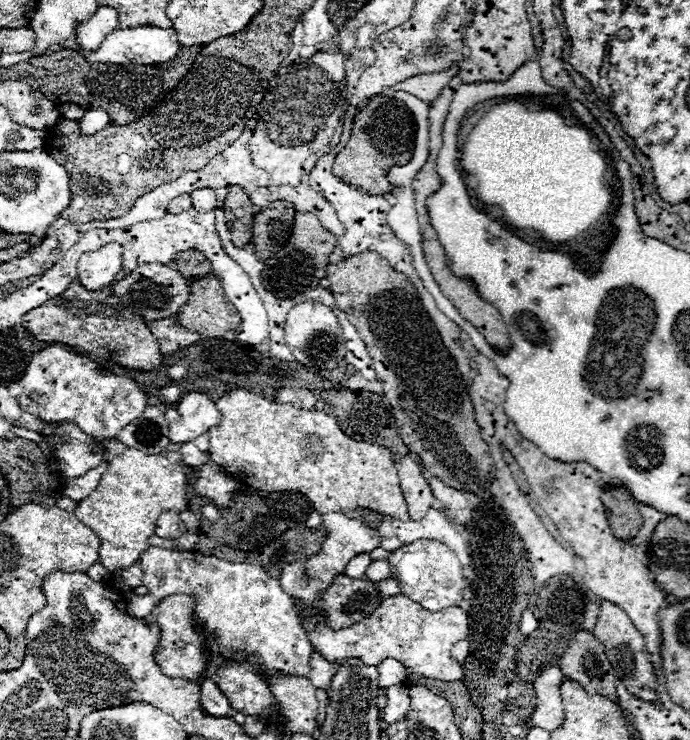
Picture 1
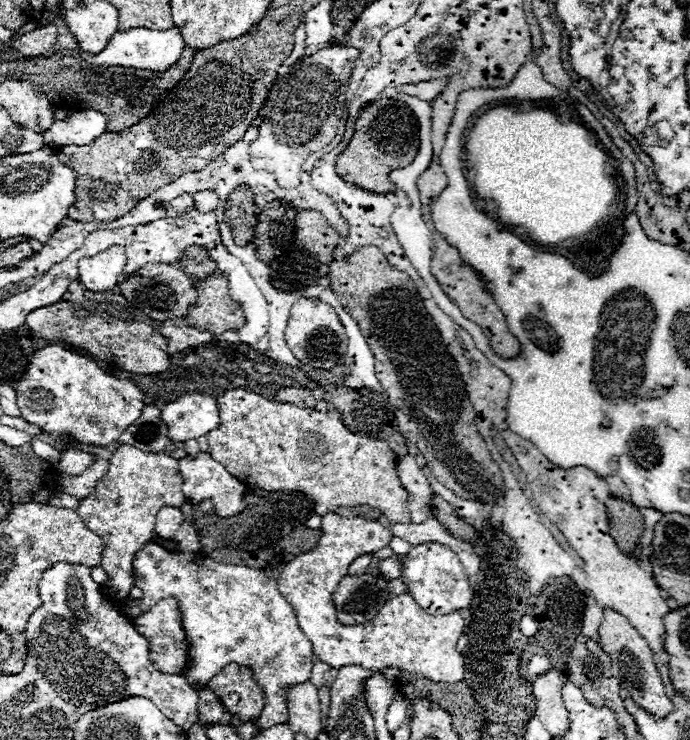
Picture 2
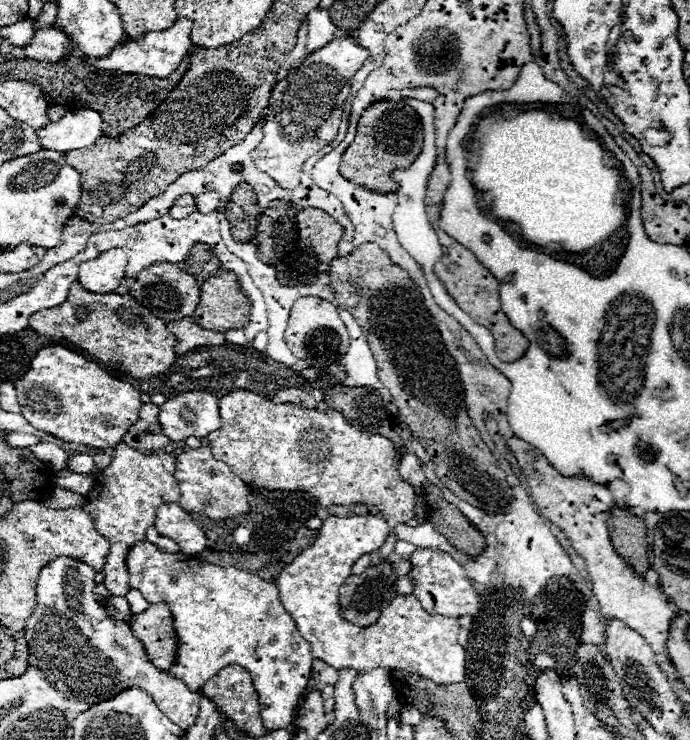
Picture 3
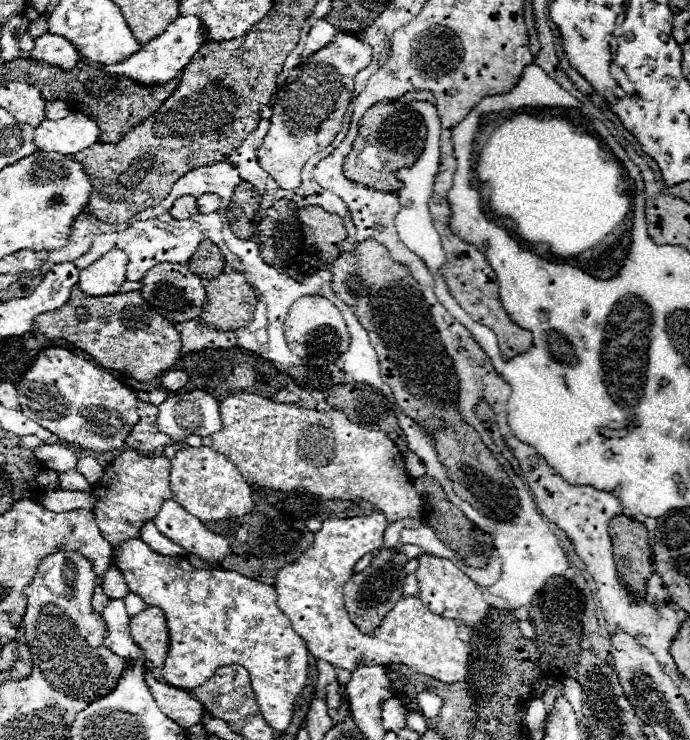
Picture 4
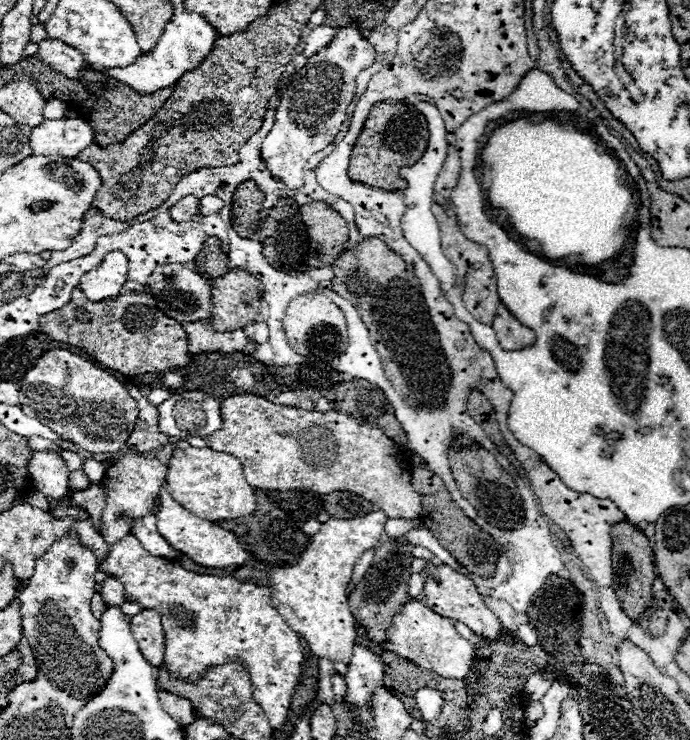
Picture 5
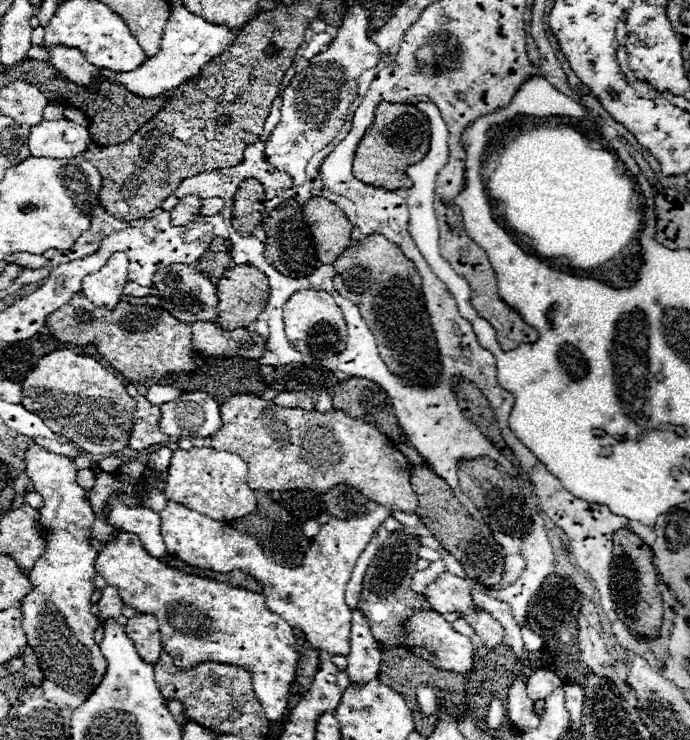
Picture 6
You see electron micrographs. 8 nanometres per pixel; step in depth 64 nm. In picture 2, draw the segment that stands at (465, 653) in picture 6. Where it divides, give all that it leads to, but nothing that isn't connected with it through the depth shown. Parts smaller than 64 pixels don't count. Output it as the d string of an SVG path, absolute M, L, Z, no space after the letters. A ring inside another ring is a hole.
M334 512L322 516L322 532L316 550L296 556L284 566L284 572L278 578L278 590L292 602L298 626L312 642L314 656L328 662L332 668L342 668L346 664L360 664L370 670L398 666L400 670L420 674L434 682L454 684L464 680L464 658L456 652L456 642L464 634L466 622L458 610L434 616L422 610L410 594L400 594L382 606L376 616L376 626L356 628L336 620L330 596L340 578L348 574L348 566L354 558L384 548L392 534L382 528L378 520L366 520L360 516L344 518Z

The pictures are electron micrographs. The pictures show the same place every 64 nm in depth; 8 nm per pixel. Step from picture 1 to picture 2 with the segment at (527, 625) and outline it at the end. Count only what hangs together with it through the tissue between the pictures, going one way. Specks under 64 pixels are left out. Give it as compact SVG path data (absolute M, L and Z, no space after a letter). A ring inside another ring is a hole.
M524 614L524 616L522 616L522 620L520 620L519 629L524 636L534 636L534 634L538 632L538 622L536 622L536 618L534 618L534 616Z

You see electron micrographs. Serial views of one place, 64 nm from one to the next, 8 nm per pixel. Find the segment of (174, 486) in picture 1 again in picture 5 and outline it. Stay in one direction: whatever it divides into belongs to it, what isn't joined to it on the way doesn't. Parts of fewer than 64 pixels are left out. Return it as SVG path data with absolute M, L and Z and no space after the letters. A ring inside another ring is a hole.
M124 454L112 466L106 468L106 474L100 482L106 494L106 506L102 510L102 536L108 544L122 540L126 534L132 534L132 522L154 514L156 502L160 500L160 488L166 482L168 466L158 458L144 458L140 454ZM108 576L102 586L100 586L100 594L106 602L106 606L112 606L112 604L122 604L126 600L124 596L124 584L112 576Z

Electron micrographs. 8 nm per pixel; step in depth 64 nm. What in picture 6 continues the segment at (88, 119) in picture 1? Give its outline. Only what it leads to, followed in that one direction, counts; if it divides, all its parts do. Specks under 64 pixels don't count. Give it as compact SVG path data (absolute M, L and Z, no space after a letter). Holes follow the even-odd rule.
M42 120L38 126L32 126L28 146L32 156L46 156L46 158L74 158L76 154L84 152L92 144L90 132L86 126L80 126L70 120Z

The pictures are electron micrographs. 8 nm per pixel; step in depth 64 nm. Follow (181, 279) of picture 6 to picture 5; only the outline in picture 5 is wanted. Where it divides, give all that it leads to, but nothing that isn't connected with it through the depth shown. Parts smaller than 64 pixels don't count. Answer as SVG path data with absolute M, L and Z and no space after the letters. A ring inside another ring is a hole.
M168 264L168 266L156 266L156 270L150 274L146 282L148 292L156 300L156 306L172 320L176 322L190 322L190 320L206 320L212 310L212 296L210 296L210 284L206 278L196 274L190 266L184 264Z

